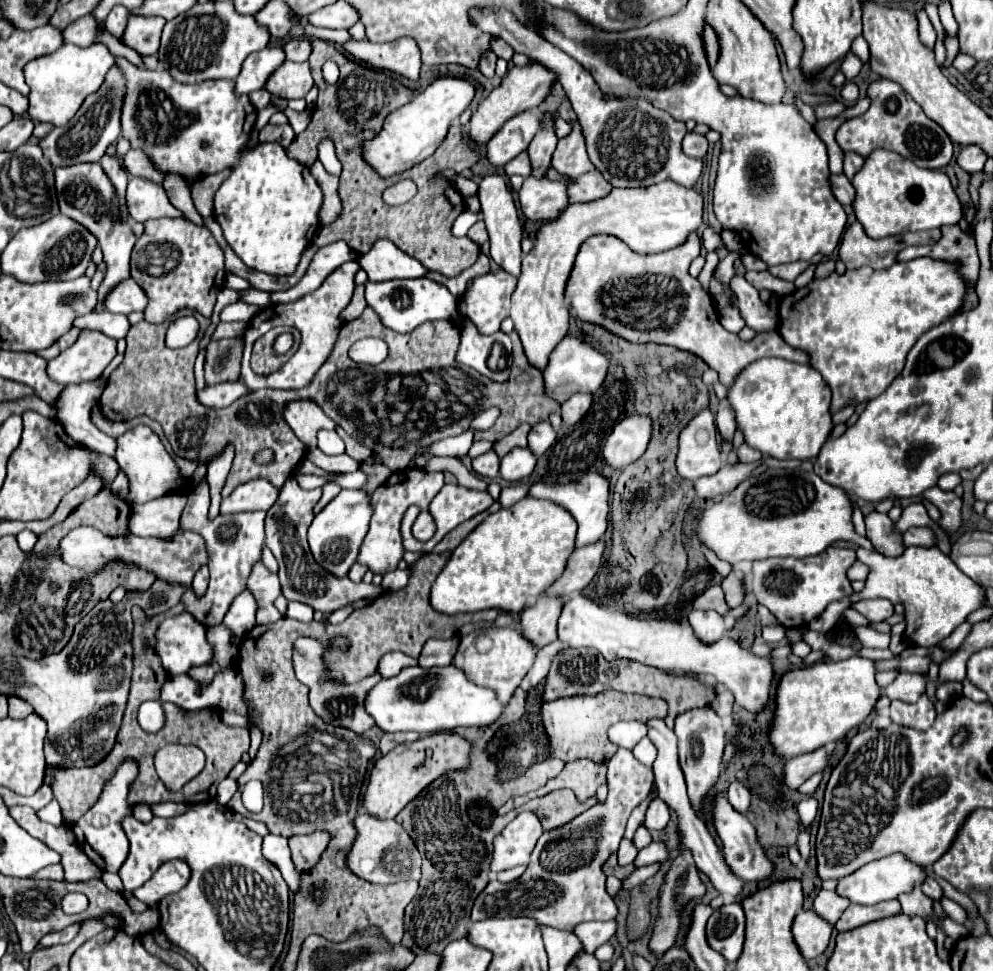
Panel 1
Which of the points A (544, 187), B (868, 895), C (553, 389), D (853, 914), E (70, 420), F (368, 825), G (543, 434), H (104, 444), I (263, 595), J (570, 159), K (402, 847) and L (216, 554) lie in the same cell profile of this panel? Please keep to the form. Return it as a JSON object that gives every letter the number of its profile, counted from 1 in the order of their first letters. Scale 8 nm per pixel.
{"A":1,"B":2,"C":3,"D":4,"E":5,"F":6,"G":7,"H":5,"I":8,"J":9,"K":6,"L":10}

